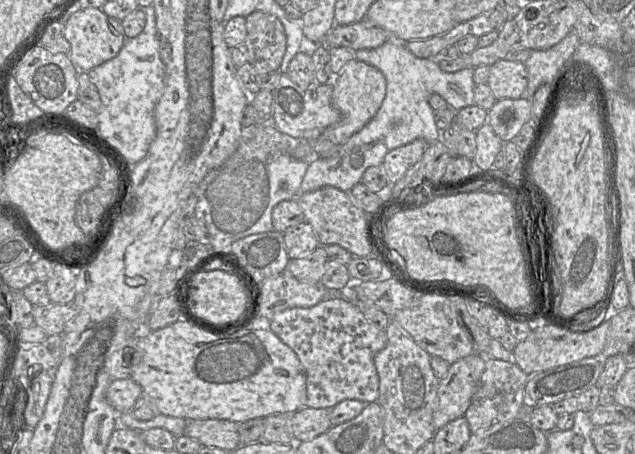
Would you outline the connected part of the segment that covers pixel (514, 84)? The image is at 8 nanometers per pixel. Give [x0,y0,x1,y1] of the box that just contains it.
[487,59,528,100]

